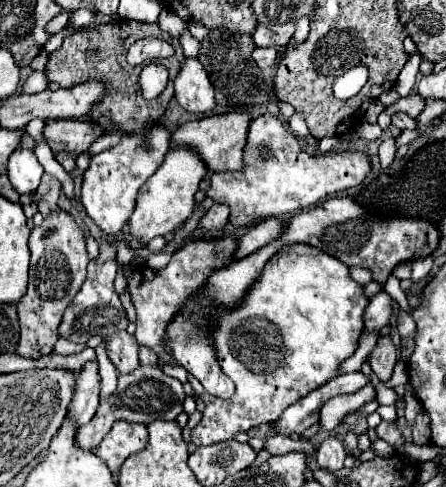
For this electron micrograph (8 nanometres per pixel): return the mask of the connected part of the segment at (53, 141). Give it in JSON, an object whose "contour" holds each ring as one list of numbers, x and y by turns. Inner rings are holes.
{"contour":[[48,121,42,135,54,153,66,151,80,155,84,153,100,135,102,129,90,121]]}

